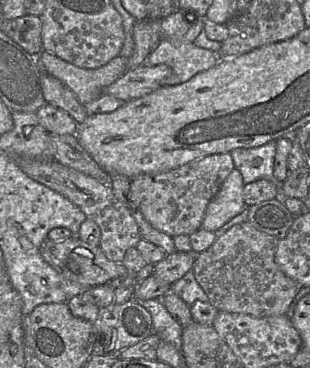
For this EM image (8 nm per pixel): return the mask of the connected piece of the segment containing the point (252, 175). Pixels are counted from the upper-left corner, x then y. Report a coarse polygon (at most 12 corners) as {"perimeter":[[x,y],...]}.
{"perimeter":[[276,140],[230,152],[244,185],[261,179],[277,186],[275,198],[289,197],[274,176]]}

